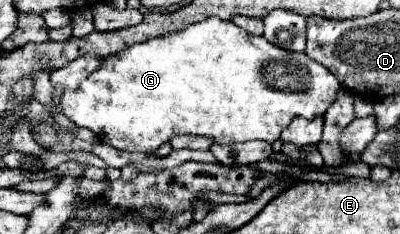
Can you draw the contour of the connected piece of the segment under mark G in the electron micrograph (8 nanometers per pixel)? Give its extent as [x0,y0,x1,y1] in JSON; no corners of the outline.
[59,17,341,153]

